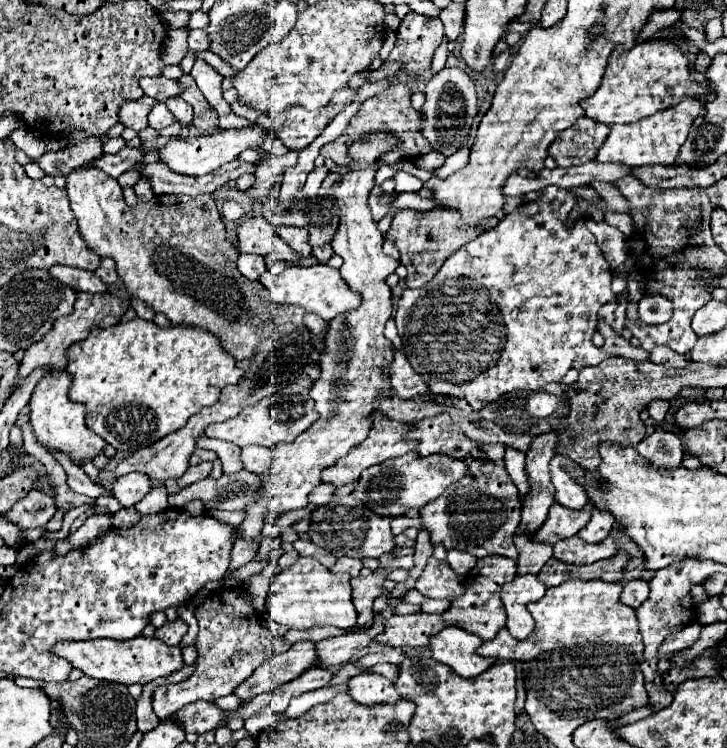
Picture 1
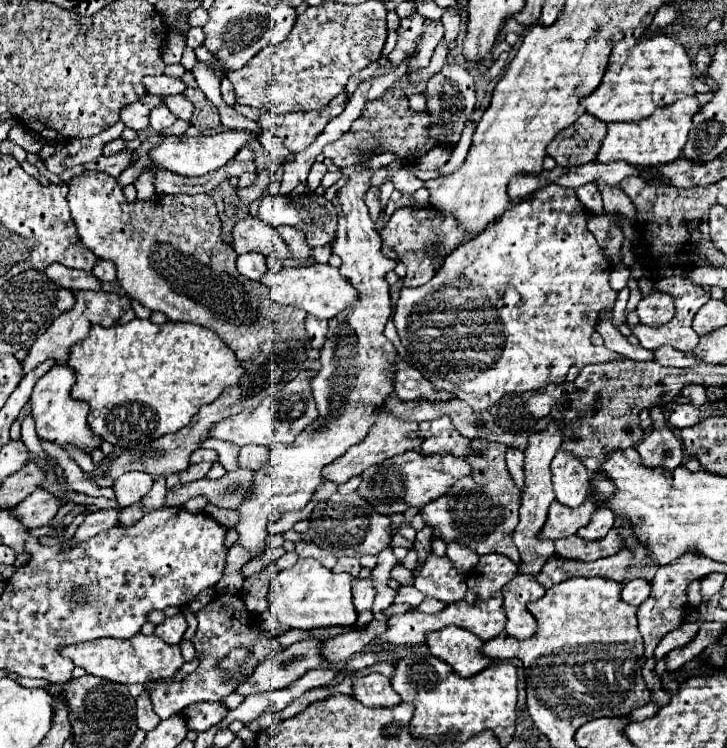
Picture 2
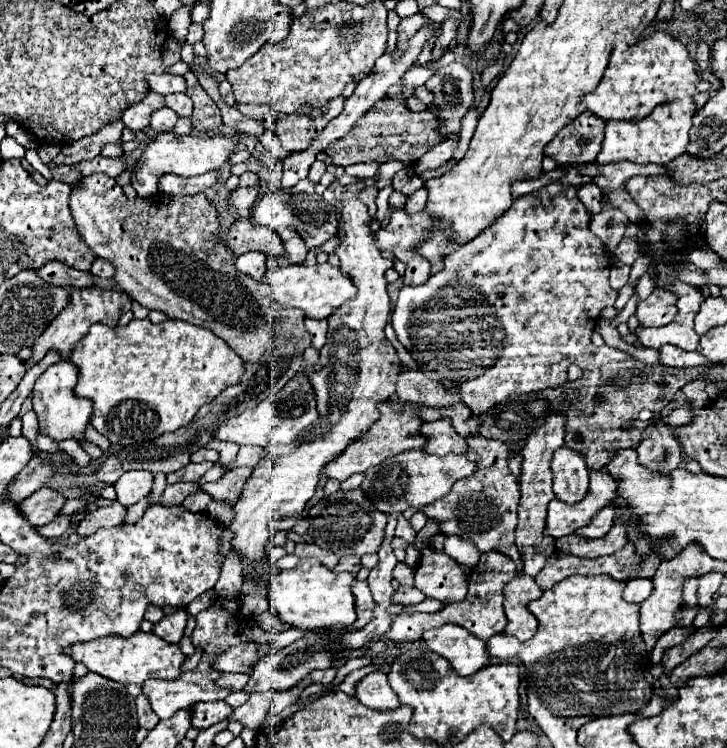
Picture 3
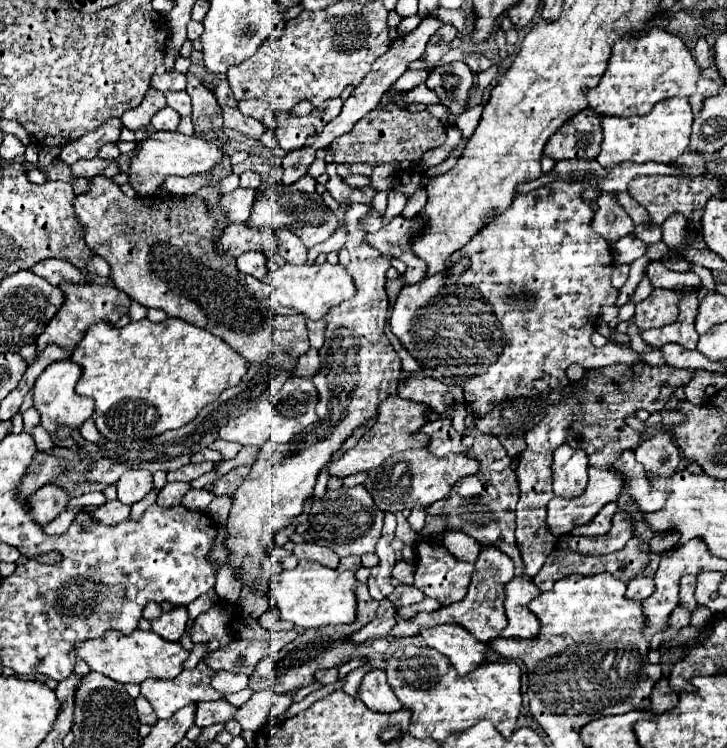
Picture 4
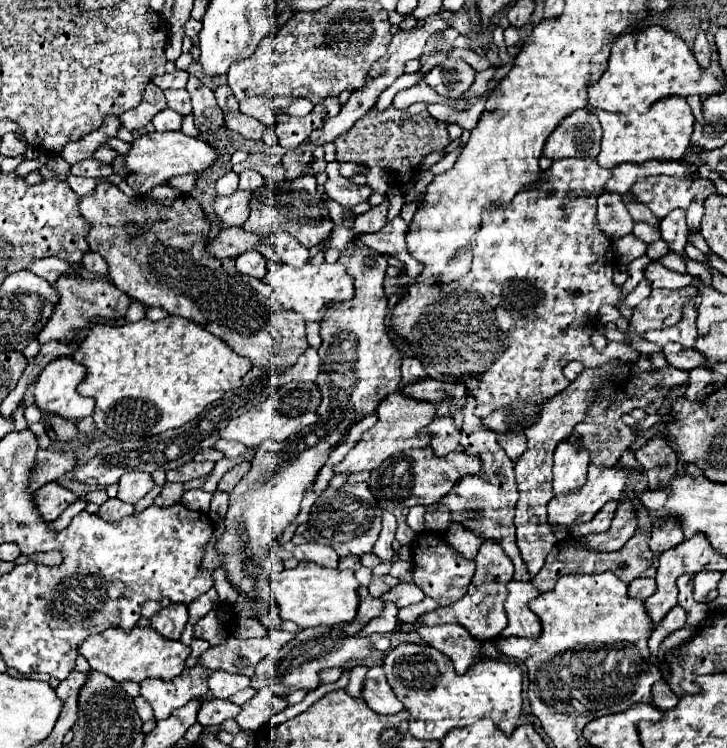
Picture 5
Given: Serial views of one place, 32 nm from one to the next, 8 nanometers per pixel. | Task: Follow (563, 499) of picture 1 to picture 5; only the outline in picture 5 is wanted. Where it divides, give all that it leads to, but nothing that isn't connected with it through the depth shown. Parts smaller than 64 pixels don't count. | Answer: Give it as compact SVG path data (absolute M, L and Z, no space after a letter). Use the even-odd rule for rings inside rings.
M566 440L554 452L554 494L578 492L586 484L590 454L586 448L576 448Z

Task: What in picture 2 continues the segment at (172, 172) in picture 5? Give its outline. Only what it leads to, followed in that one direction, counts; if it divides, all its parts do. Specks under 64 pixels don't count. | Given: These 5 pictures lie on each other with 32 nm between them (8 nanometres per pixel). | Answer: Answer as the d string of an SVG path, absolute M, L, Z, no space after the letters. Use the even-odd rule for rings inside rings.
M228 130L228 132L218 132L210 136L198 136L198 138L188 138L188 136L164 136L164 140L150 150L150 164L162 166L170 172L182 174L182 176L202 176L212 170L222 168L226 162L230 162L244 146L248 146L252 140L260 142L262 134L260 132L246 132L246 130ZM142 170L140 178L134 182L138 200L150 200L154 196L154 174L150 170Z

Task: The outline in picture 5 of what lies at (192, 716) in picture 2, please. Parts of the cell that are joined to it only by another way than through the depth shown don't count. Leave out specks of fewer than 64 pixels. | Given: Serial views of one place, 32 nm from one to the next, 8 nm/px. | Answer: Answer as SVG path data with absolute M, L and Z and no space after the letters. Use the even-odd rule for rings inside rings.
M206 700L198 708L198 724L214 726L222 724L228 718L234 718L240 712L240 706L232 704L230 700Z

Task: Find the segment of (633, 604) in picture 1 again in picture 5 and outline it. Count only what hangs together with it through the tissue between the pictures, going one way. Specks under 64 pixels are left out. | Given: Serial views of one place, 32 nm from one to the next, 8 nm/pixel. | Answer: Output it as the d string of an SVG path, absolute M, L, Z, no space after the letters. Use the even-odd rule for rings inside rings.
M636 578L628 584L628 596L638 598L638 600L646 600L648 596L652 596L656 592L656 582L654 578Z

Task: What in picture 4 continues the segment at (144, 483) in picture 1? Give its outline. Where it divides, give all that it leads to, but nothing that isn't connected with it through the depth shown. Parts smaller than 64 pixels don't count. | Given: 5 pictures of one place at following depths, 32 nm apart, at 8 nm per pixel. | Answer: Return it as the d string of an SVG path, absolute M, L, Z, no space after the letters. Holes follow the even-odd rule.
M128 470L116 482L118 500L122 504L134 504L142 500L152 490L152 472L148 470Z

